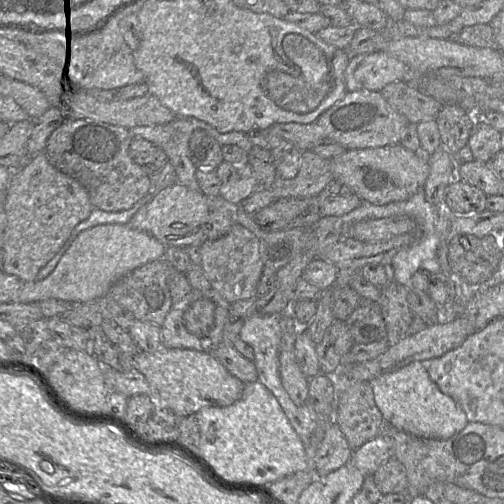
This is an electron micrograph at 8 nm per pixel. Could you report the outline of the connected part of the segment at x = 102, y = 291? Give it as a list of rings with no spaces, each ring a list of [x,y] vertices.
[[[129,224],[98,225],[81,232],[72,242],[52,273],[43,280],[23,283],[17,302],[39,303],[56,299],[85,303],[103,297],[122,277],[149,262],[164,258],[166,247],[146,232]]]

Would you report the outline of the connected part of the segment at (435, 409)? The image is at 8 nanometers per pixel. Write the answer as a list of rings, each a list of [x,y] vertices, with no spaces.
[[[412,362],[374,378],[371,385],[375,403],[384,419],[398,430],[421,438],[446,440],[460,432],[468,420],[460,405],[432,381],[426,364]]]

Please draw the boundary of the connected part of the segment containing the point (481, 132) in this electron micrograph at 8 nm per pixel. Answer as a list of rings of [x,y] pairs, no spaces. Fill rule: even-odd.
[[[476,118],[468,145],[475,160],[489,163],[498,152],[503,150],[502,132],[496,130],[486,121]]]

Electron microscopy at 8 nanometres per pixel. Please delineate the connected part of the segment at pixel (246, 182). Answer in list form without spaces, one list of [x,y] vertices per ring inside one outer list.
[[[222,161],[216,172],[220,180],[219,196],[232,205],[239,205],[260,188],[249,164]]]

